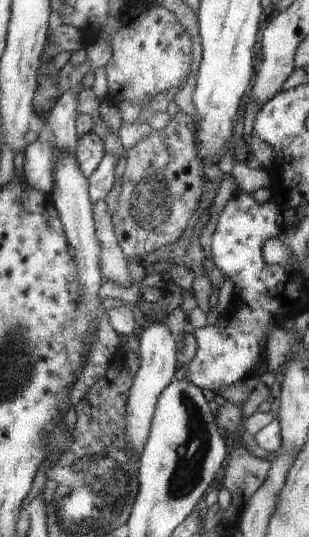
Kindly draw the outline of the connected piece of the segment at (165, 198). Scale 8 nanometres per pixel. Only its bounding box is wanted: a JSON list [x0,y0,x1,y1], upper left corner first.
[111,110,207,260]

